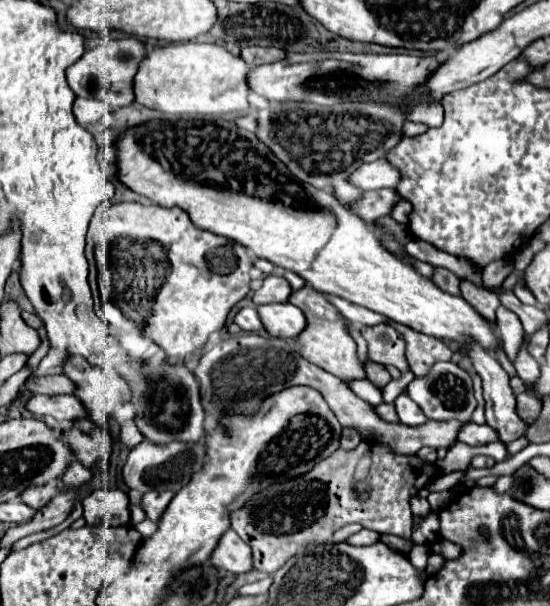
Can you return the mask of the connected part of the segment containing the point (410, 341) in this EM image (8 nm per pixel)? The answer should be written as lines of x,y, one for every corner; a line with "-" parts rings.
386,322
386,324
390,324
392,328
396,328
396,332
400,332
404,336
406,358
408,358
410,370
416,376
428,374
428,370
432,368
432,362
448,360
448,348
442,342
434,342
436,344
434,346
430,336
424,336
420,332
414,332
412,328
402,326
402,324
396,324
396,322

